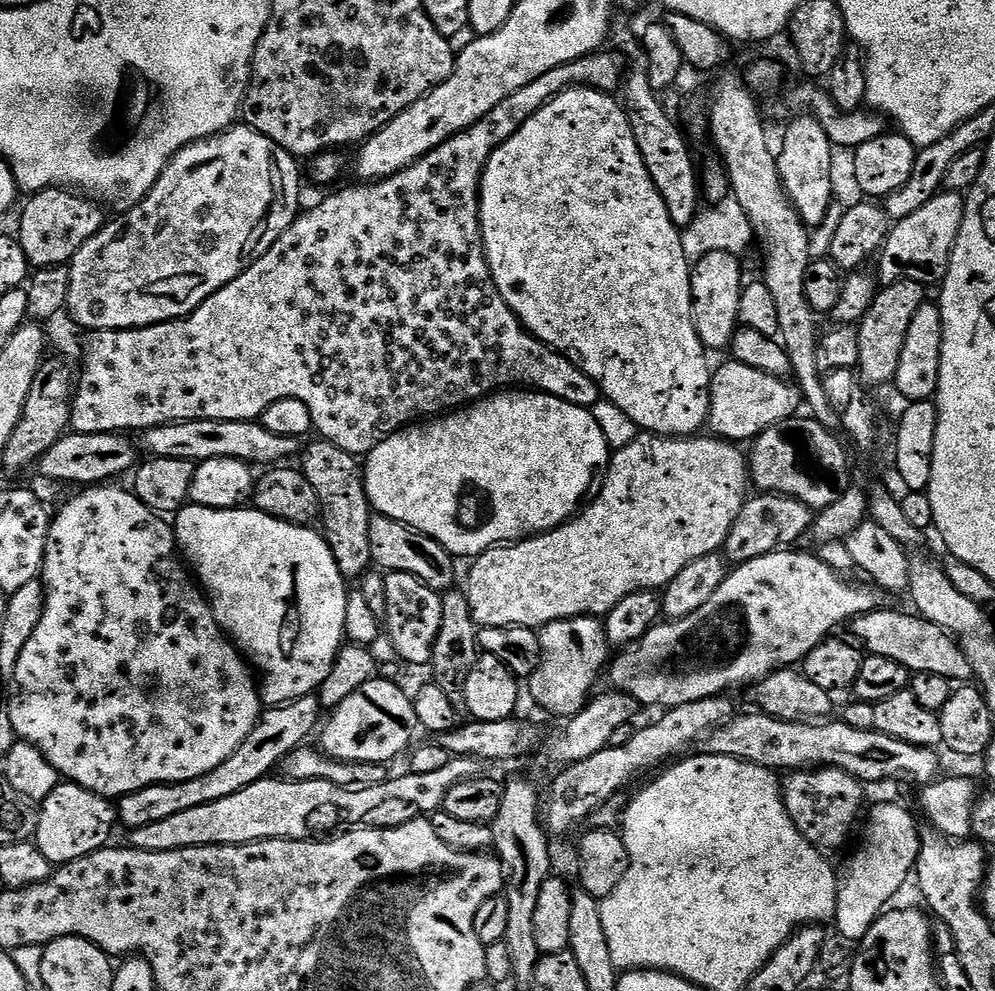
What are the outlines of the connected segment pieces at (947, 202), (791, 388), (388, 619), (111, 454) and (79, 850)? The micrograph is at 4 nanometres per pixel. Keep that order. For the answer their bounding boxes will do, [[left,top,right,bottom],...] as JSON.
[[878,191,965,286],[707,363,802,442],[382,572,442,665],[38,431,138,486],[34,782,117,866]]

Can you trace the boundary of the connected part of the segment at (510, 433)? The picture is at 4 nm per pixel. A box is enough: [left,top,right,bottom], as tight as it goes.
[362,390,609,558]

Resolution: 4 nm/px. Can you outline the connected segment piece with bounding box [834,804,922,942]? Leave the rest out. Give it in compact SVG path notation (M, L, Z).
M876 804L866 812L868 825L864 841L852 856L848 872L841 871L836 878L835 927L844 928L844 936L853 942L864 939L870 926L893 903L900 887L913 875L919 856L922 835L916 829L916 820L900 804Z

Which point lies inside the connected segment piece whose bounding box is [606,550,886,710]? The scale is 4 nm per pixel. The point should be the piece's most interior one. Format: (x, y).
(769, 613)

